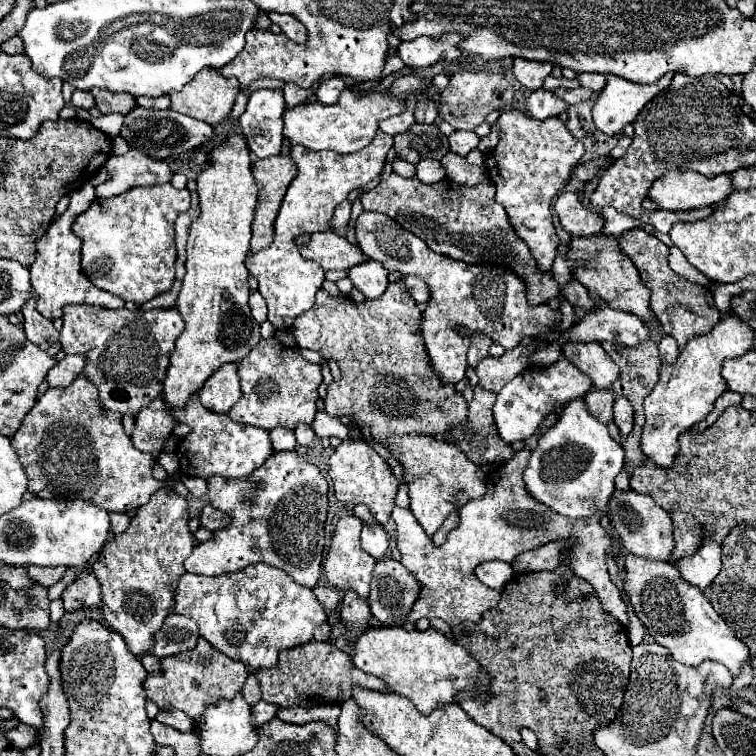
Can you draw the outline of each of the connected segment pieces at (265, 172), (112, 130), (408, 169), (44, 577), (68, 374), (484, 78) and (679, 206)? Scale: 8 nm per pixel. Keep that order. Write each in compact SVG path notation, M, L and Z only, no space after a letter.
M266 157L252 165L260 195L256 203L256 217L252 223L252 251L264 249L274 237L274 219L288 185L298 175L298 167L292 157Z
M114 113L114 115L100 115L100 117L90 117L90 123L92 123L96 129L104 131L106 135L110 135L110 137L116 137L116 135L120 133L122 119L124 119L122 115Z
M398 157L392 161L392 171L398 173L398 175L402 175L402 177L414 177L416 175L414 165L408 163L408 161L404 161L404 159L398 159Z
M28 565L26 571L28 571L28 577L34 583L50 587L50 585L54 585L54 583L58 583L62 579L66 567L38 567L38 565Z
M66 355L60 363L56 363L50 373L46 375L46 381L50 387L68 387L82 369L86 367L86 357L84 355Z
M458 71L450 77L450 85L442 91L442 103L438 111L440 111L440 117L448 121L454 129L474 131L474 127L478 127L478 123L482 123L490 111L512 105L512 97L514 97L514 89L500 73Z
M668 171L650 187L650 199L666 211L688 211L724 201L734 185L730 175L704 177L696 171Z

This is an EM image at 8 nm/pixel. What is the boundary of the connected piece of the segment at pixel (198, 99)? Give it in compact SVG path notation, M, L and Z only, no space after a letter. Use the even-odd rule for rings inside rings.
M204 67L198 75L194 75L192 81L188 81L182 91L176 91L176 93L170 93L170 107L172 111L178 111L178 113L184 113L184 115L190 115L194 119L202 119L206 121L208 125L218 125L222 123L224 119L230 117L230 111L232 111L232 105L234 105L234 99L240 91L240 83L238 79L234 77L224 77L220 75L216 69L212 67Z

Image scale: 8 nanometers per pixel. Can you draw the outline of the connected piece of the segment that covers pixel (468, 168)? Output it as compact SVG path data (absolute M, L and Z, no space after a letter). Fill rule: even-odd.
M448 153L446 157L442 157L440 163L446 169L446 177L456 183L472 187L474 183L482 183L488 179L484 167L474 167L474 165L466 163L466 159L456 153Z

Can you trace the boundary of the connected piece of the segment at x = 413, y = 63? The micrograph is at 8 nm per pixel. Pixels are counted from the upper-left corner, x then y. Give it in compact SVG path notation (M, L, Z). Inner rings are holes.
M444 33L438 39L432 37L416 37L414 41L402 41L398 47L398 55L408 67L430 67L438 61L456 61L464 55L458 47L462 35L458 33Z

